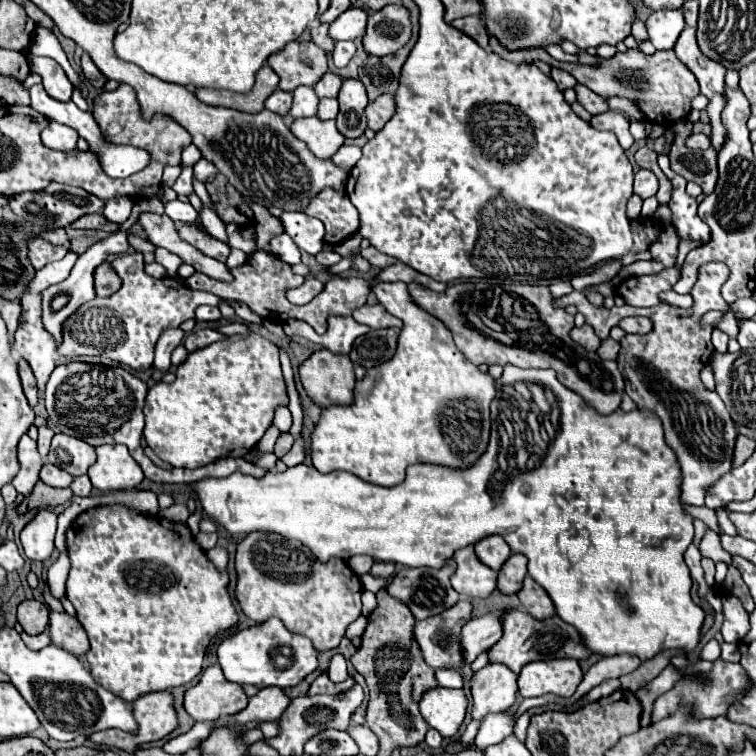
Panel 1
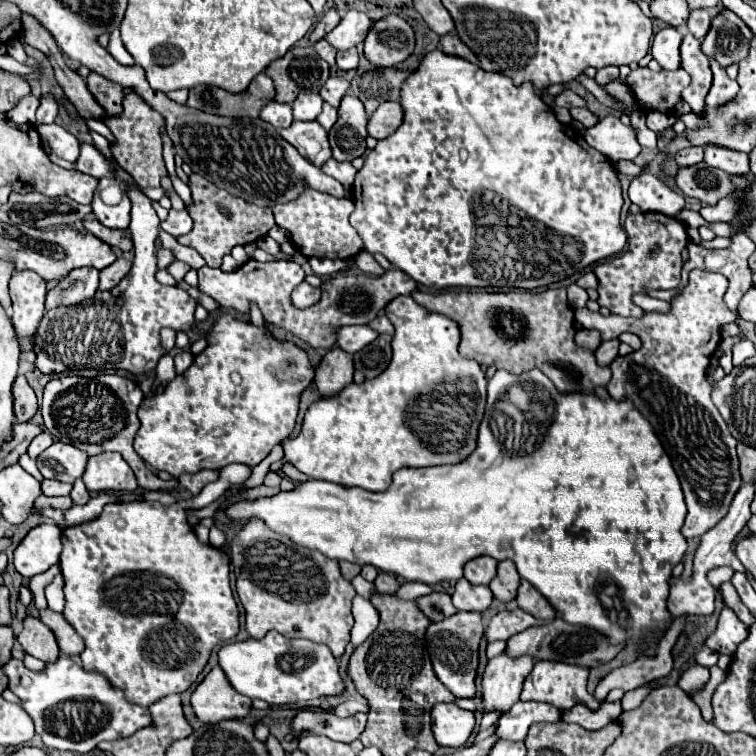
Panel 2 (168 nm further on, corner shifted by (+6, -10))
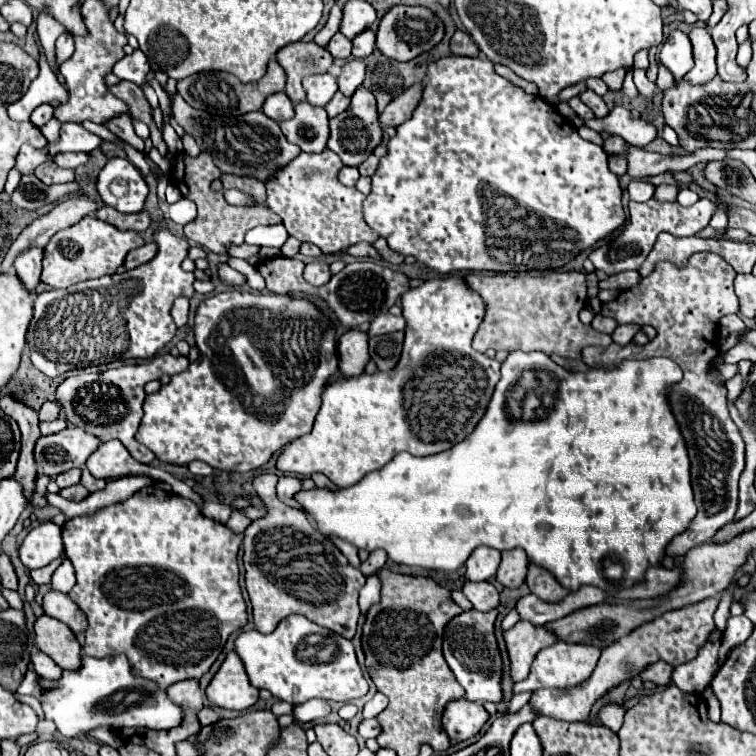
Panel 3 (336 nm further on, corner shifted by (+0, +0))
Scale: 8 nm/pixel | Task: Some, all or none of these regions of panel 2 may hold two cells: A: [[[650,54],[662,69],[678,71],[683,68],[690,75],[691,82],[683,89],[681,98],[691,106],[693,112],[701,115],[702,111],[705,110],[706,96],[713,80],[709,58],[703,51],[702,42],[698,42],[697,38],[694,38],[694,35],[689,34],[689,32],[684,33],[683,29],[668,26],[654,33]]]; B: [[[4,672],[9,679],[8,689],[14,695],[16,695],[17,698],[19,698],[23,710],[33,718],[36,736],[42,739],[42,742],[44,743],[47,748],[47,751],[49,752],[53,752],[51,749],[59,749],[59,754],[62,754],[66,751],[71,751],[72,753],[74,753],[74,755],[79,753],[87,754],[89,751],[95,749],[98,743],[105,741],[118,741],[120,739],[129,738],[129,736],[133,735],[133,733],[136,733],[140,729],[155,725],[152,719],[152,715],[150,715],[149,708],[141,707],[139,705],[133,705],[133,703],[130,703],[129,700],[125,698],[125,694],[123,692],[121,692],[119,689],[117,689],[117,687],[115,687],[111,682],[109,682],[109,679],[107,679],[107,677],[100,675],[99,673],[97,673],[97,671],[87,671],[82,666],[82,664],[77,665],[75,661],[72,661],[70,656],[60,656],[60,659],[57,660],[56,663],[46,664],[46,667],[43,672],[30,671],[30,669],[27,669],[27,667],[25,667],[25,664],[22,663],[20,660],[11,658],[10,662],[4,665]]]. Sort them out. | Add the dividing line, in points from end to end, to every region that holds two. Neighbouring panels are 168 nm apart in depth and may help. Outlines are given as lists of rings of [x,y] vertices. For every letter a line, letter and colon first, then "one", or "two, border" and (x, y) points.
A: two, border (684, 33), (679, 45), (680, 65), (682, 67)
B: one

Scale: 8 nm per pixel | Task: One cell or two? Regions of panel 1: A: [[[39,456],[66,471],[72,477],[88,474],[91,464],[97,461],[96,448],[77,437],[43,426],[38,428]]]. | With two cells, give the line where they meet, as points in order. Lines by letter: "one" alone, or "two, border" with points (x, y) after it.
A: two, border (55, 431), (51, 437), (49, 450), (45, 457), (46, 460)

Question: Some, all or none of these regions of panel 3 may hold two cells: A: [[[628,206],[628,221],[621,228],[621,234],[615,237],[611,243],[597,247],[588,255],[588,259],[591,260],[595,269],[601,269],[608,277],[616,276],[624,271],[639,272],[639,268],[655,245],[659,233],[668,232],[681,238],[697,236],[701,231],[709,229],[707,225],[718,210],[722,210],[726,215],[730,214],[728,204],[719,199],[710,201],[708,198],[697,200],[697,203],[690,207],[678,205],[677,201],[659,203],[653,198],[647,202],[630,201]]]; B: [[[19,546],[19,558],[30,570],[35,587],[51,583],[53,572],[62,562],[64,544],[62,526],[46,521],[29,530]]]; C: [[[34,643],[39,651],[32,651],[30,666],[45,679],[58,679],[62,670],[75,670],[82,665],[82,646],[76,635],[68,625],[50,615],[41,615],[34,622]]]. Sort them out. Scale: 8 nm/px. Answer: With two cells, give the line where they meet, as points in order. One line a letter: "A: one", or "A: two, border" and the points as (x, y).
A: one
B: two, border (61, 558), (55, 558), (44, 566), (30, 570)
C: two, border (39, 651), (44, 652), (61, 670)

